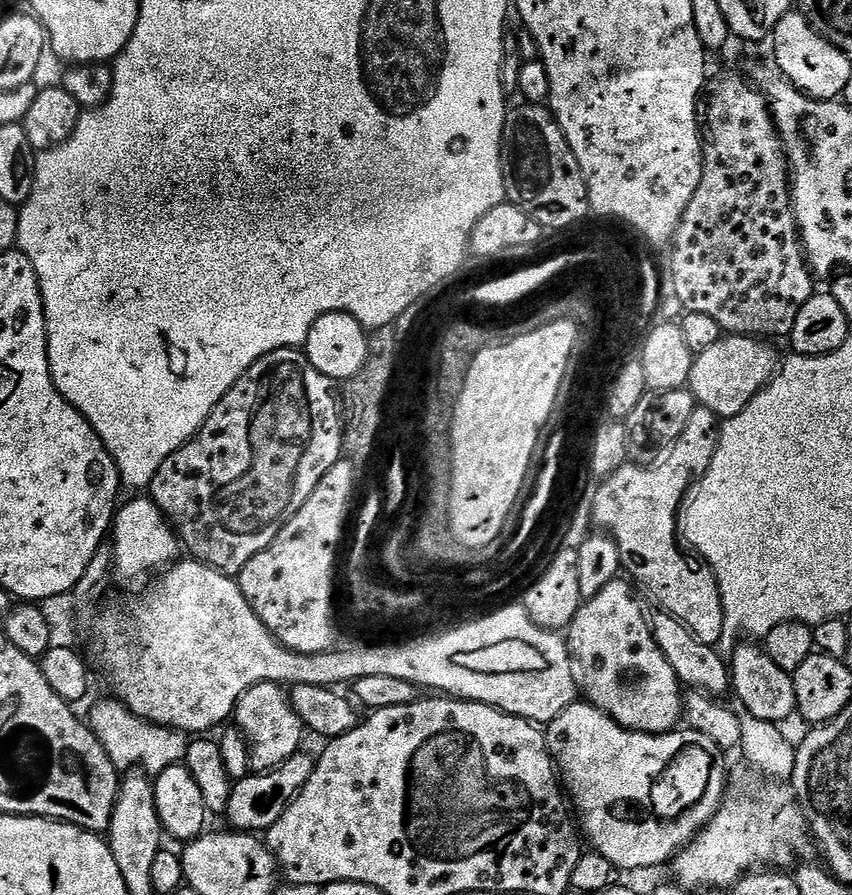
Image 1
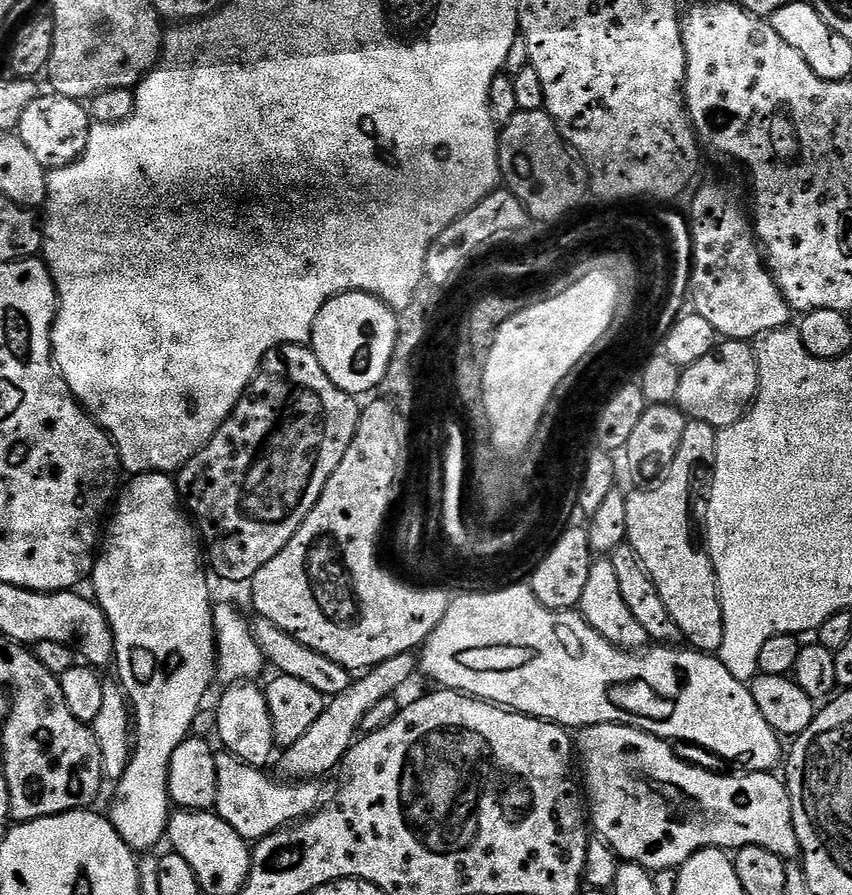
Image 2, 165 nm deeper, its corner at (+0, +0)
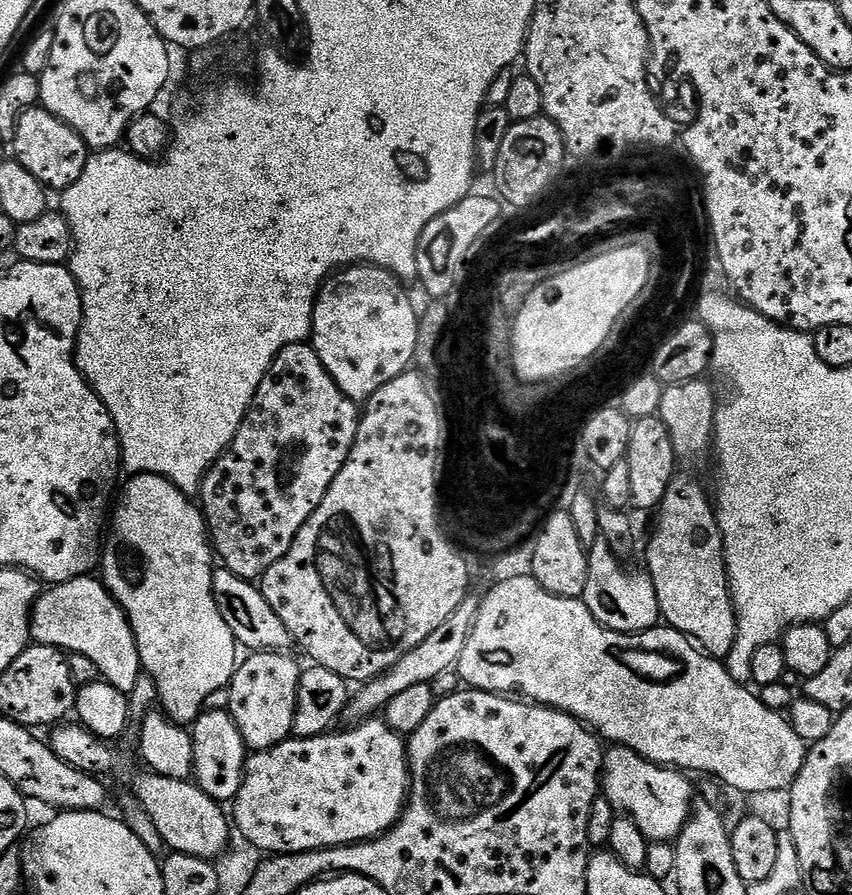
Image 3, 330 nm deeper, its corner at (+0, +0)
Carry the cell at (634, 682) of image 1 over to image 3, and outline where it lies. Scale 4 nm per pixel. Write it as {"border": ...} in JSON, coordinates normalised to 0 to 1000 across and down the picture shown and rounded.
{"border":[[[707,601],[690,612],[690,640],[683,669],[701,695],[722,706],[757,706],[771,701],[777,693],[764,644],[756,637],[741,639]]]}

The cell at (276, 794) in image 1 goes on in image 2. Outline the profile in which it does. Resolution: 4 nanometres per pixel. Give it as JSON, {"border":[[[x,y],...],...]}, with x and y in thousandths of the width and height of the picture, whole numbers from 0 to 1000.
{"border":[[[474,728],[467,735],[458,735],[453,740],[442,742],[441,745],[431,747],[421,758],[414,759],[410,769],[381,785],[378,798],[373,798],[373,803],[369,807],[369,811],[364,811],[364,816],[359,816],[359,820],[354,820],[350,829],[345,829],[327,841],[326,854],[329,849],[329,858],[335,863],[330,864],[352,874],[366,874],[376,869],[371,867],[380,867],[390,861],[393,864],[399,857],[400,849],[413,837],[419,826],[425,802],[430,802],[430,798],[434,798],[435,790],[448,784],[448,780],[465,778],[468,769],[484,754],[489,754],[489,751],[489,734],[484,728]]]}

